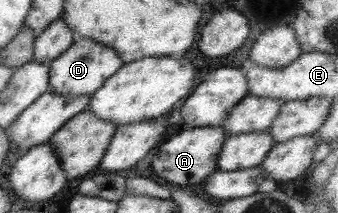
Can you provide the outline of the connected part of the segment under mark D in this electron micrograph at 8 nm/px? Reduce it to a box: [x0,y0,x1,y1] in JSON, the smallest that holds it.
[48,39,122,97]

